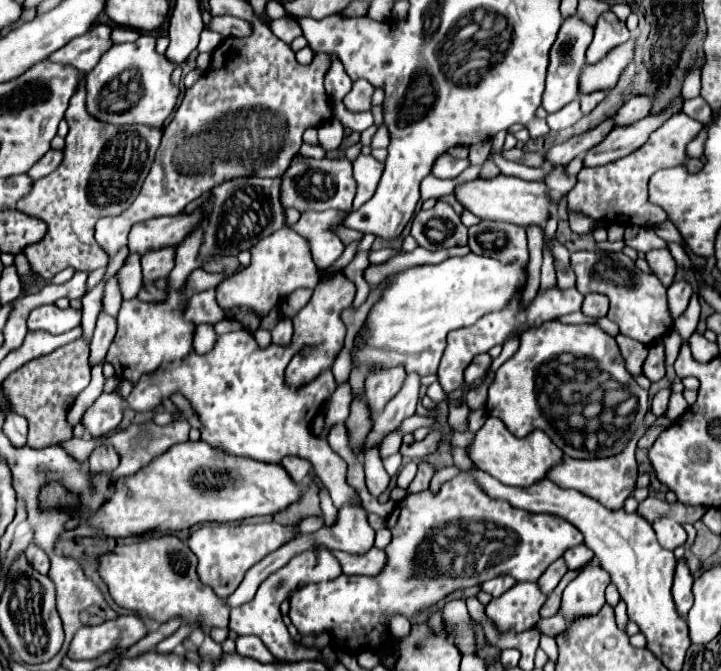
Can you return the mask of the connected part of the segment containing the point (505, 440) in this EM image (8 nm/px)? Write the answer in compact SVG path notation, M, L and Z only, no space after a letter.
M488 417L482 429L474 435L474 441L468 445L468 455L472 463L498 479L504 485L514 487L530 487L546 477L548 469L562 461L562 451L550 441L550 437L542 431L532 431L528 437L514 437L498 417Z

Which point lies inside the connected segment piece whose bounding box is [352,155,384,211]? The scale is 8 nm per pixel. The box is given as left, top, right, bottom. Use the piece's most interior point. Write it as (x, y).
(367, 170)

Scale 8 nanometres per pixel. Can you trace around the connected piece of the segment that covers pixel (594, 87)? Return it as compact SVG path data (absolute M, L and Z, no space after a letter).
M628 41L618 49L612 49L600 63L586 65L580 75L580 93L612 89L624 67L632 61L632 47L634 41Z

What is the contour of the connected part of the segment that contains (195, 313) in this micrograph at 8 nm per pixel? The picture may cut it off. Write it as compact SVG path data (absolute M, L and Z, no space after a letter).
M214 287L206 289L206 291L200 291L200 293L194 293L188 299L186 313L190 315L192 321L196 321L196 325L198 323L210 323L210 325L214 325L214 323L218 323L218 321L224 319L224 311L216 303L216 291L214 291Z

